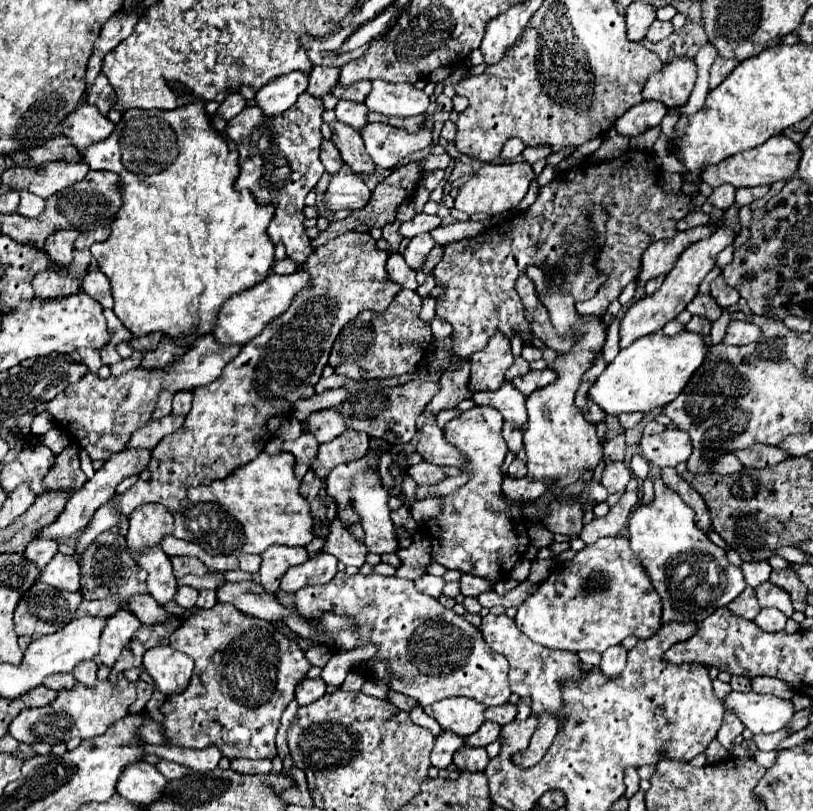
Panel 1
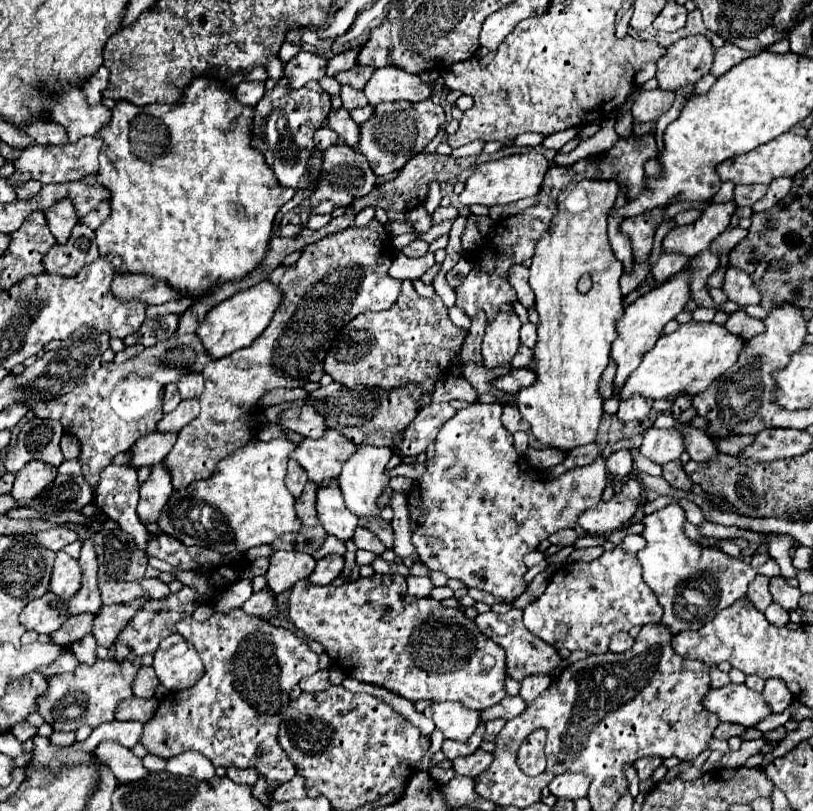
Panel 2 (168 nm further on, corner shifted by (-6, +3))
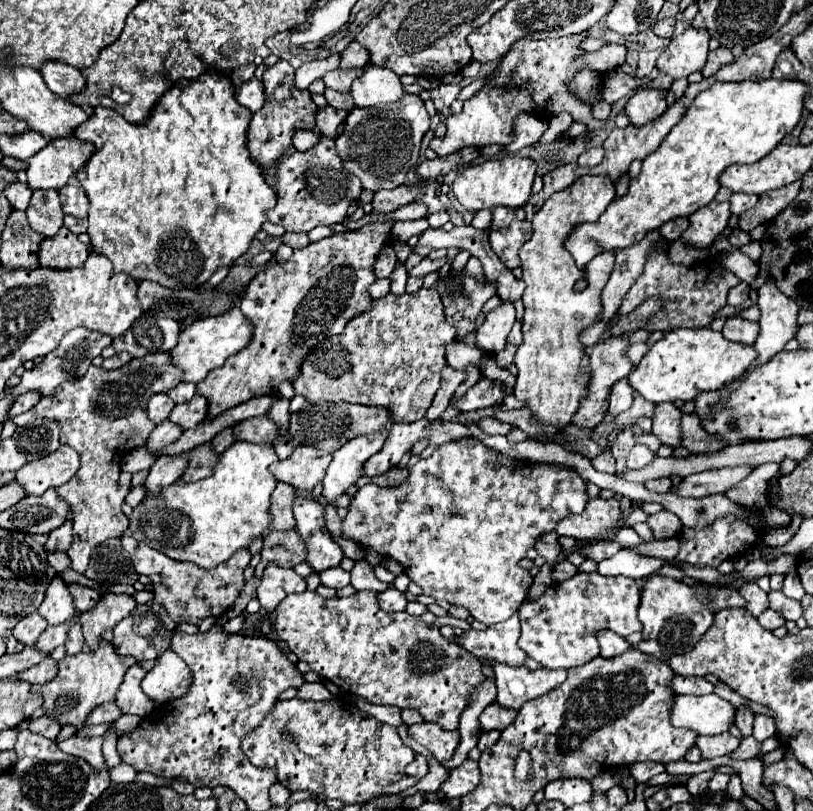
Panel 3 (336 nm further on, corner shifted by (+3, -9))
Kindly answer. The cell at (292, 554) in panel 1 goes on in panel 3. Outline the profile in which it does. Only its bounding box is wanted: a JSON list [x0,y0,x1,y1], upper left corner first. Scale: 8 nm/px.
[258,563,306,611]

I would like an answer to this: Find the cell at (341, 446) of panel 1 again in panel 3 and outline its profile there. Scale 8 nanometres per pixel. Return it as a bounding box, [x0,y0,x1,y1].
[270,445,332,493]

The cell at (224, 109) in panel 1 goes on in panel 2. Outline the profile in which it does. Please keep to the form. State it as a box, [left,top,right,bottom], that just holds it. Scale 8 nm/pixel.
[235,81,265,107]

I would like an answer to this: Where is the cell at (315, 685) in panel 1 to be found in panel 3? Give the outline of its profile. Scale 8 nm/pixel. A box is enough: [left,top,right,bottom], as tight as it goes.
[298,683,332,701]

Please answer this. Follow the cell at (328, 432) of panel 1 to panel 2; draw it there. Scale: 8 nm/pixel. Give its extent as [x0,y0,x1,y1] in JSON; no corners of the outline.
[279,405,325,439]

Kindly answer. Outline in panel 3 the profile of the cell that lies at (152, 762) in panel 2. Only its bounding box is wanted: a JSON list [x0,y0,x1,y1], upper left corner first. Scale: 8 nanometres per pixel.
[110,763,138,783]

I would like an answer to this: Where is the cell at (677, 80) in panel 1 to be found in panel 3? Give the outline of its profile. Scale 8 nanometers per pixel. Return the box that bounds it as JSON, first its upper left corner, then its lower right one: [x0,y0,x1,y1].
[656,31,710,79]

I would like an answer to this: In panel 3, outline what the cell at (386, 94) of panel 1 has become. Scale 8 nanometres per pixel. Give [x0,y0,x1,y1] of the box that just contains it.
[350,67,406,107]

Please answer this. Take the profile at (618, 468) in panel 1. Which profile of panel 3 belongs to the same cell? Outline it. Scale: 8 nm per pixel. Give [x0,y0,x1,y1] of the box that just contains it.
[592,451,616,473]

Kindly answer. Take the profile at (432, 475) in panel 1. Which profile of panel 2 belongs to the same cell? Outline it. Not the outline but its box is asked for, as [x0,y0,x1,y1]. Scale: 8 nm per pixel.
[387,461,425,479]

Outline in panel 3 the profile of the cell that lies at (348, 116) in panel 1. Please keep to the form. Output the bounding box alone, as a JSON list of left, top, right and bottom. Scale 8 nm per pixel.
[324,89,356,111]

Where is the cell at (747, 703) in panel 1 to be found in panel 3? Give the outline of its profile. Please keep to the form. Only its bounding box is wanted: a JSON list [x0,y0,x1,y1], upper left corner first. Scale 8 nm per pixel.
[672,695,736,735]

